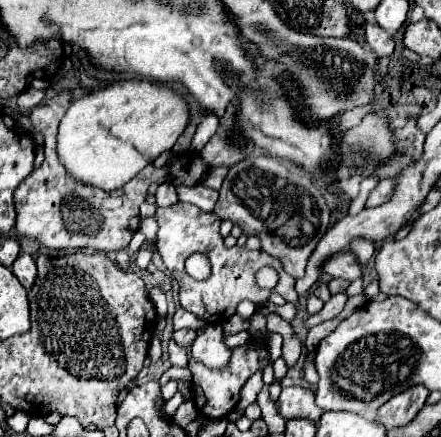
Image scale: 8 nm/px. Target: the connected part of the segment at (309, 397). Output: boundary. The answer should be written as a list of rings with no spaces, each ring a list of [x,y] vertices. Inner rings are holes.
[[[289,387],[289,389],[281,389],[281,395],[277,399],[277,409],[281,413],[281,417],[291,419],[291,417],[307,417],[317,421],[323,413],[323,409],[319,409],[315,405],[315,395],[311,389],[305,387]]]

